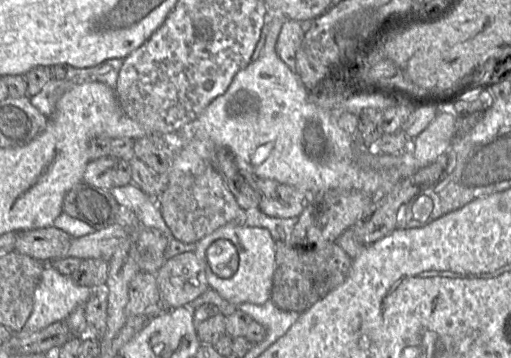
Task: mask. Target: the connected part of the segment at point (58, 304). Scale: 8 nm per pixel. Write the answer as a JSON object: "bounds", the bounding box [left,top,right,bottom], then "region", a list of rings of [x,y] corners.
{"bounds":[21,264,93,333],"region":[[[45,264],[35,289],[33,311],[21,331],[33,333],[65,321],[92,293],[93,289],[77,285],[71,276],[62,275],[51,264]]]}

